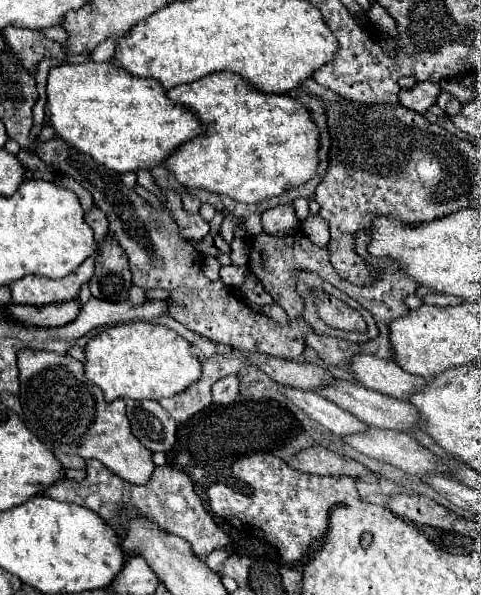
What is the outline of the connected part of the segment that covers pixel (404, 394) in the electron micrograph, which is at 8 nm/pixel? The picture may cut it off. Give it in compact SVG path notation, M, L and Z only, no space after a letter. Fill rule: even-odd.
M355 355L349 369L363 387L395 399L407 399L427 385L423 377L405 373L395 361L379 359L375 355Z

